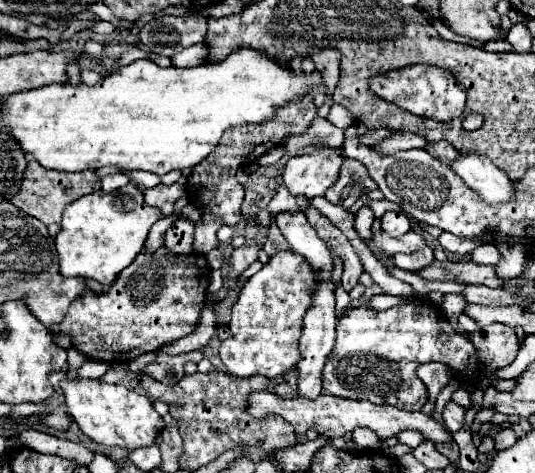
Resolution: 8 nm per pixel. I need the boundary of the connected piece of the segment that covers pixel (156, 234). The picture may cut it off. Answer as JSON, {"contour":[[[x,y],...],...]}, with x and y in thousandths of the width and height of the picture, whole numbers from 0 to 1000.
{"contour":[[[312,457],[312,461],[297,465],[293,474],[286,474],[286,482],[282,482],[282,490],[279,490],[279,503],[271,507],[271,524],[275,524],[279,533],[290,533],[293,524],[301,524],[301,520],[305,520],[308,486],[320,478],[320,469],[323,469],[323,465],[327,465],[327,461]]]}

